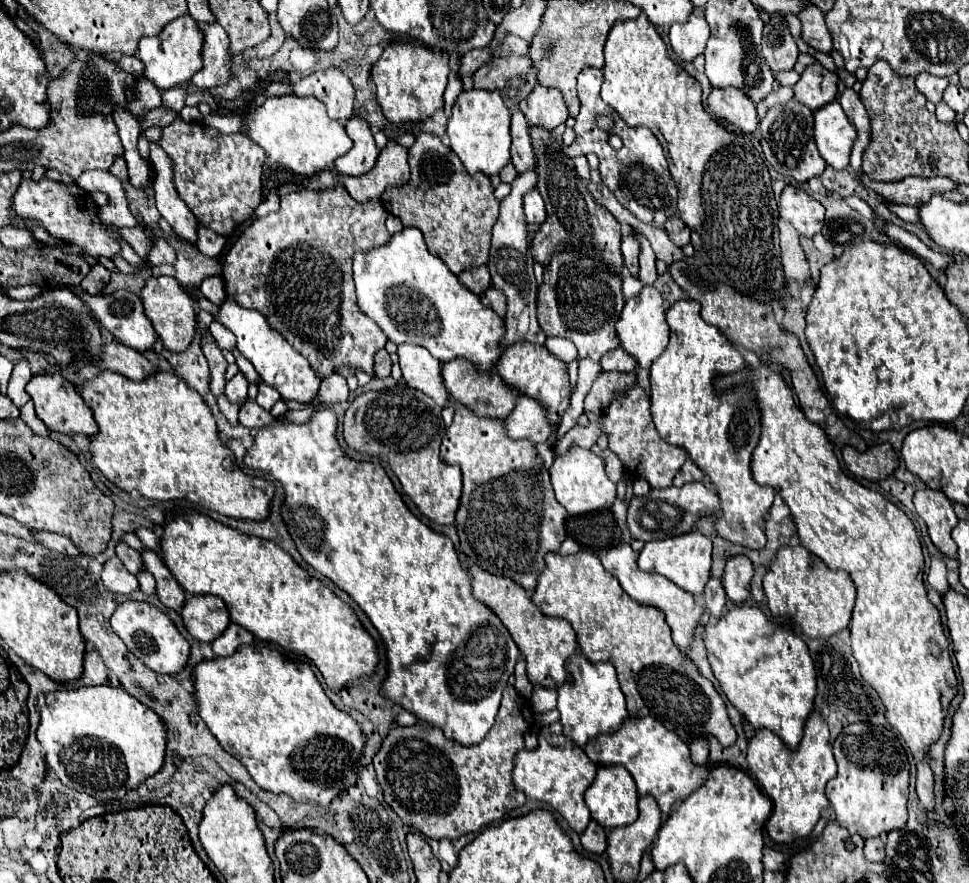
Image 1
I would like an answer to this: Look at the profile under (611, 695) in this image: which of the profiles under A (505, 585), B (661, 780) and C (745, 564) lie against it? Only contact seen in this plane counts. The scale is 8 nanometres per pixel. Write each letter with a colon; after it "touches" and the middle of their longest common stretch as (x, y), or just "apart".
A: touches (566, 669)
B: touches (616, 730)
C: apart

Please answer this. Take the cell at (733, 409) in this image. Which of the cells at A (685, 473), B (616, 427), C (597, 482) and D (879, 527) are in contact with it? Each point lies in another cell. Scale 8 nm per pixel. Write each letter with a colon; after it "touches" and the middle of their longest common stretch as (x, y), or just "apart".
A: touches (698, 467)
B: touches (658, 431)
C: apart
D: touches (760, 419)

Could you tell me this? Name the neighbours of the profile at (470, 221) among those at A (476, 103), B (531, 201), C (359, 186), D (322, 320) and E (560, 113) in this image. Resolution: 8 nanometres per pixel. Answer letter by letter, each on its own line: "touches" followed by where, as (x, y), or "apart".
A: touches (464, 164)
B: apart
C: touches (406, 182)
D: touches (383, 206)
E: apart

